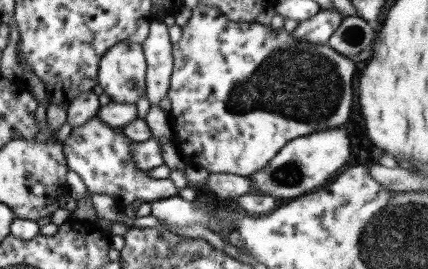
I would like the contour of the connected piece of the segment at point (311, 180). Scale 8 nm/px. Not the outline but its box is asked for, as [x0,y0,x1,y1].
[249,125,350,199]

